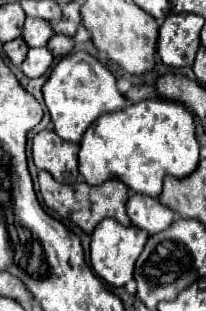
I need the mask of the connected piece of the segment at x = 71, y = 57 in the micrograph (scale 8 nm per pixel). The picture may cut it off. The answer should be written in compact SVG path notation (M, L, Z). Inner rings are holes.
M72 52L64 56L52 68L50 78L42 86L42 94L56 134L68 142L80 142L84 130L104 112L116 112L126 106L126 98L118 92L116 76L88 52Z

